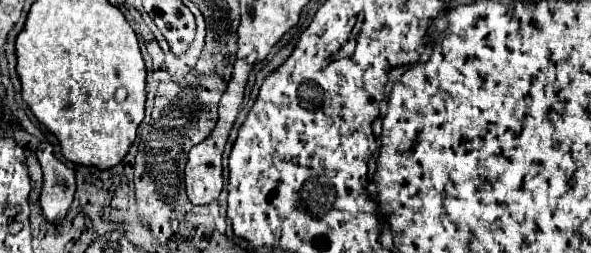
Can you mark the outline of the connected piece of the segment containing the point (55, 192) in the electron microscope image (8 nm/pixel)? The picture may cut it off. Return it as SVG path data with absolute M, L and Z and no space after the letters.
M42 142L36 150L36 156L42 164L44 172L44 186L40 194L40 206L44 210L44 216L48 222L58 224L74 198L76 192L76 180L74 170L70 170L66 164L62 164L52 150L50 142Z

